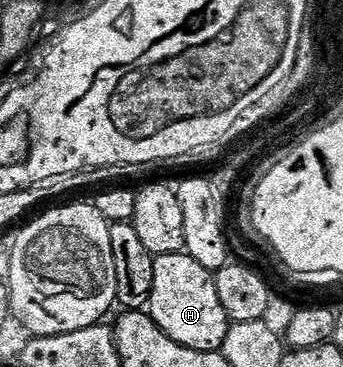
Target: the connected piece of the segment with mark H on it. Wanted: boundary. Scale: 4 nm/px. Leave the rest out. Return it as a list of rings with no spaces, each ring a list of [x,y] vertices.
[[[186,253],[155,256],[154,289],[146,310],[166,337],[178,341],[178,345],[186,345],[186,349],[220,351],[226,341],[230,320],[226,309],[222,309],[222,301],[218,301],[213,272]]]

